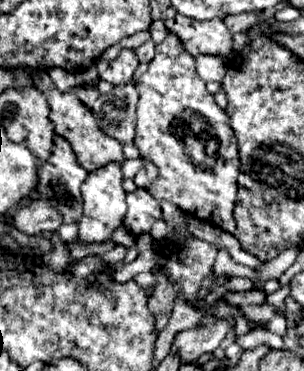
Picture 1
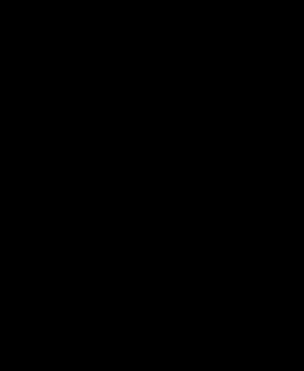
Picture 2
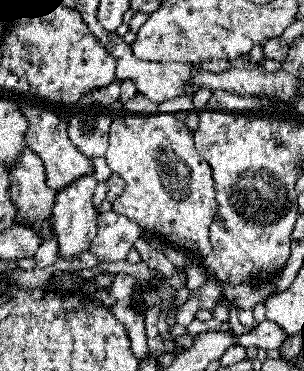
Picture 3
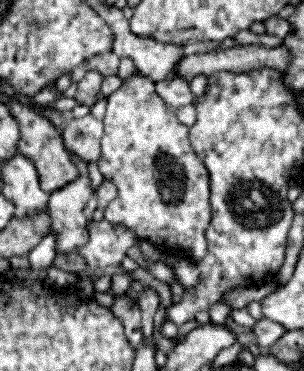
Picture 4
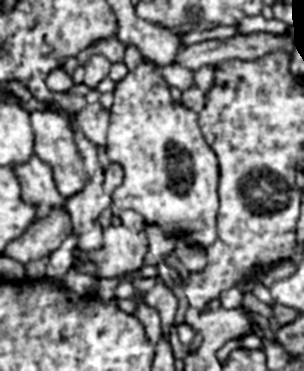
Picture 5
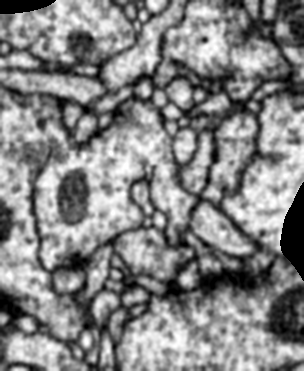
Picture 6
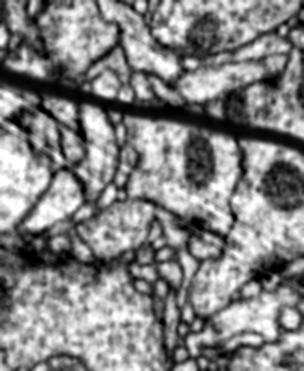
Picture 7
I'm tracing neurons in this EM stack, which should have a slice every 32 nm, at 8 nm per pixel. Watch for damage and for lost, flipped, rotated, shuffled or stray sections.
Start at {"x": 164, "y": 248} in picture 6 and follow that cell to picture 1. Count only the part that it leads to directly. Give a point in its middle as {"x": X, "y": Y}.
{"x": 143, "y": 211}

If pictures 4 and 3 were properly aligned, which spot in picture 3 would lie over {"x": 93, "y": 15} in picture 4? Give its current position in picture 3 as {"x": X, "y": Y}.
{"x": 94, "y": 42}

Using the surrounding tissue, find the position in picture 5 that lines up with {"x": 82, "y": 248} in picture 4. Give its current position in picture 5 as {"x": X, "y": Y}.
{"x": 99, "y": 253}

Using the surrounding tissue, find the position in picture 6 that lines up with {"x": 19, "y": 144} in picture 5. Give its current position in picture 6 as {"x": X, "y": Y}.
{"x": 269, "y": 146}

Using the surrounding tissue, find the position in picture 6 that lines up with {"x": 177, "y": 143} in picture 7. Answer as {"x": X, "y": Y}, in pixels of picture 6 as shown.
{"x": 94, "y": 183}

